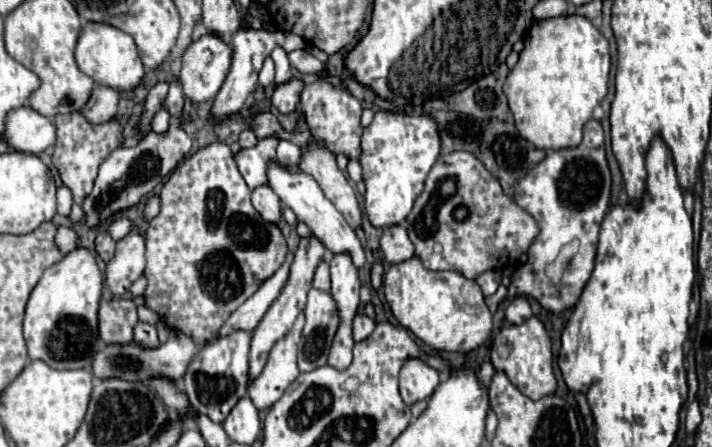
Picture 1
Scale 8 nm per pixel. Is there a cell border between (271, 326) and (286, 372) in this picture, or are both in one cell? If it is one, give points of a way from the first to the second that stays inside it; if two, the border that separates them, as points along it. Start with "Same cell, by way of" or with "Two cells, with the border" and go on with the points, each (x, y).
Two cells, with the border (249, 381), (255, 380), (260, 376), (266, 365), (270, 350), (281, 337), (284, 337), (289, 332), (299, 313), (303, 311)

